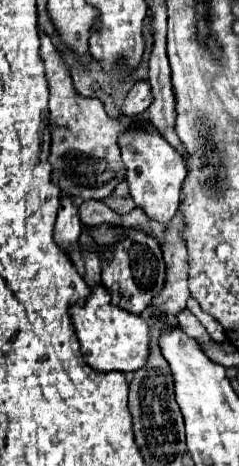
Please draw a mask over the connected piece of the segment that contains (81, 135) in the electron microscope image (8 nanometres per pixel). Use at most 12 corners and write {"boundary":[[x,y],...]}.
{"boundary":[[41,29],[49,97],[51,181],[103,199],[125,177],[109,119],[79,95]]}

